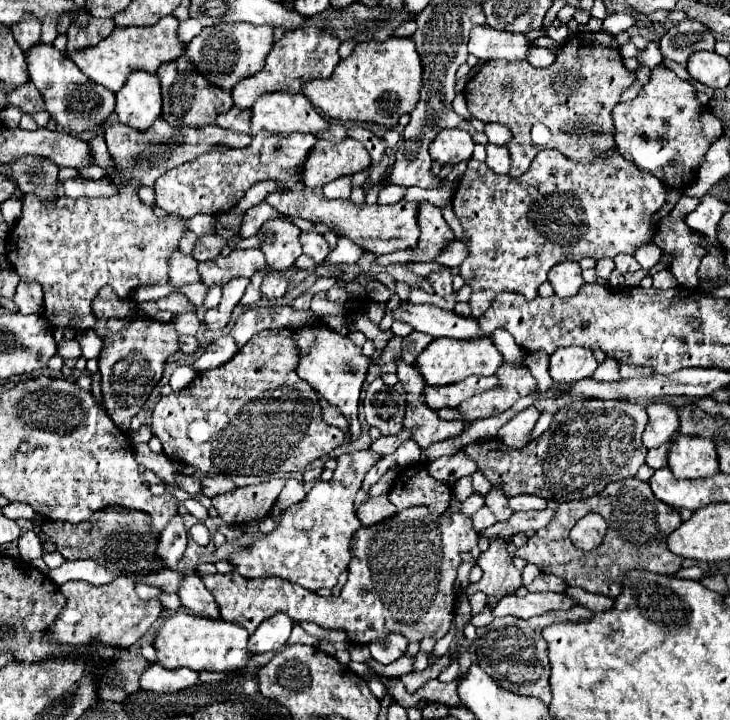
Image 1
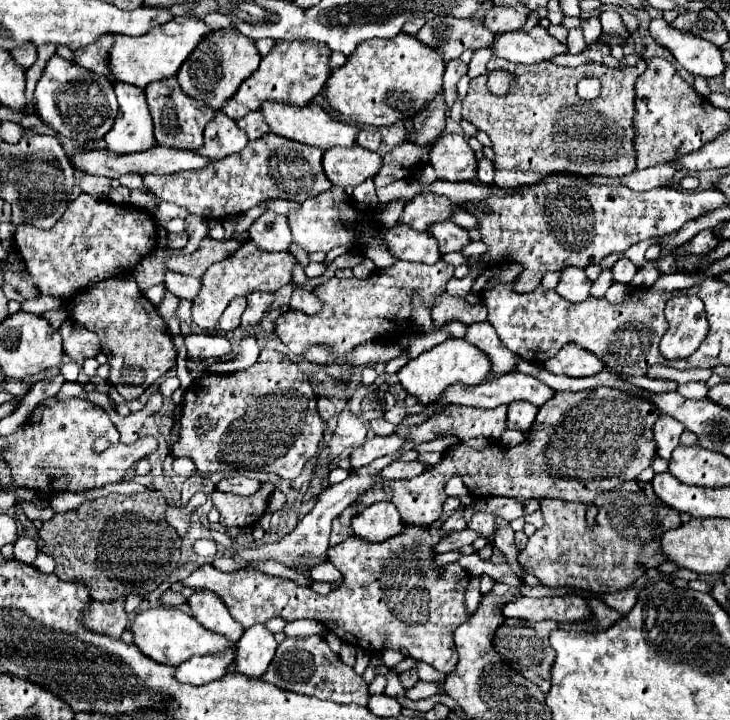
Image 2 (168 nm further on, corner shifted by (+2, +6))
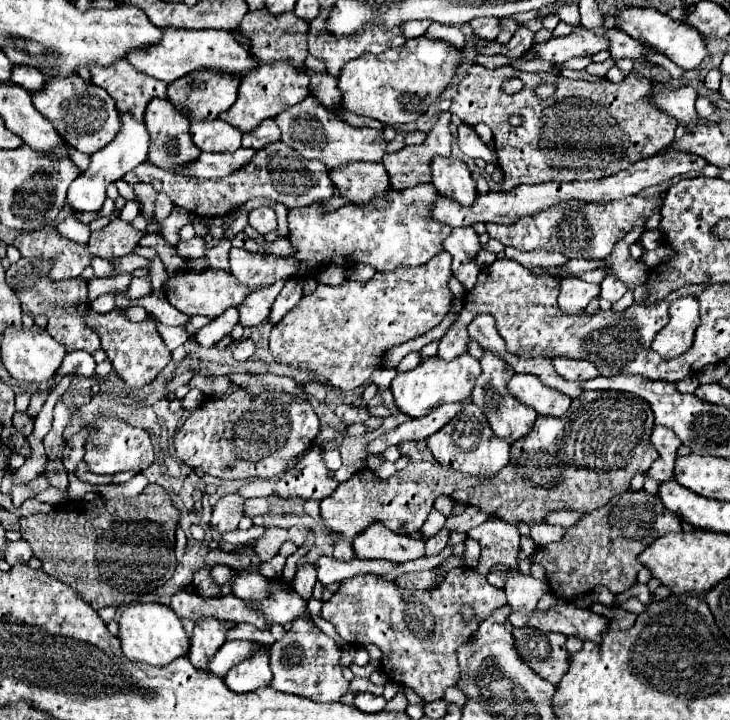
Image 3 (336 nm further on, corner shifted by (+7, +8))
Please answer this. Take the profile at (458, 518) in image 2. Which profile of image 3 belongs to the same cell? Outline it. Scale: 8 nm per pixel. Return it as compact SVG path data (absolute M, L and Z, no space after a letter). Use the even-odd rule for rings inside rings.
M442 528L434 538L426 540L424 556L436 556L436 554L440 554L446 548L446 542L448 542L448 532Z

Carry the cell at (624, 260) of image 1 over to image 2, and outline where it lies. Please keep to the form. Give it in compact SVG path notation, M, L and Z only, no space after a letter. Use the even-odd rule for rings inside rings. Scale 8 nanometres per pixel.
M619 258L611 270L613 270L613 280L623 284L629 284L637 274L637 266L629 258Z

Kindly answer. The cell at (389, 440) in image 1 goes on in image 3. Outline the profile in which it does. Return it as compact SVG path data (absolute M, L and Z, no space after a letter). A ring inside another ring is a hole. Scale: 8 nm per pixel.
M468 402L468 406L458 414L458 420L450 420L446 428L438 430L426 442L430 452L442 466L452 466L456 472L462 472L466 476L476 476L482 480L494 478L510 462L510 444L498 440L498 436L490 432L490 426L486 424L482 410L472 402Z

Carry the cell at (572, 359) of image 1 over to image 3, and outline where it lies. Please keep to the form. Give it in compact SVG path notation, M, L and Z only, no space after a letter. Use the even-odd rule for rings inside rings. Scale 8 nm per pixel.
M558 358L558 360L552 360L554 362L554 370L564 378L564 380L572 380L572 382L578 382L578 380L590 380L590 378L596 378L598 376L598 370L594 368L594 364L590 364L588 360L566 360L566 358Z

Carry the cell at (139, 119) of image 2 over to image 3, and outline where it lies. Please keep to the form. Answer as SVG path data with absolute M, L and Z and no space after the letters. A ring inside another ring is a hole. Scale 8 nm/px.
M122 114L122 132L118 132L118 136L106 146L102 148L100 152L92 154L92 162L88 166L88 170L76 178L72 182L72 186L68 188L68 198L66 198L66 204L74 210L74 212L100 212L104 200L106 200L106 188L124 178L126 172L130 172L132 168L136 168L138 164L146 162L146 156L148 156L148 144L150 144L150 136L146 132L146 126L144 122L136 122L134 118Z

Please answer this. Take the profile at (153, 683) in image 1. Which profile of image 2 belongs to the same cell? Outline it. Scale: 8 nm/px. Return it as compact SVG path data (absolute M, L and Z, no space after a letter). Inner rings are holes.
M235 648L231 654L219 654L219 656L191 656L189 660L181 662L175 668L175 680L183 684L209 684L213 680L219 680L225 676L225 668L235 660Z

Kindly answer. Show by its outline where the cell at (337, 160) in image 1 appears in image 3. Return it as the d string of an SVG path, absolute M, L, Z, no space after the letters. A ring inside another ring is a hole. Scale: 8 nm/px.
M346 164L346 168L330 170L330 180L340 190L340 194L344 198L352 200L352 204L356 204L356 206L370 204L376 196L382 196L382 194L386 194L390 190L388 172L386 172L386 168L382 164Z

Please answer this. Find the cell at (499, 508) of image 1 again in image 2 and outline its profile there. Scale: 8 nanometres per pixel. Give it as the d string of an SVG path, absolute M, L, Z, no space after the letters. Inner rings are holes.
M495 516L495 522L497 522L497 530L495 530L493 544L505 554L507 564L511 566L511 570L513 570L519 578L523 578L523 574L521 574L521 566L519 566L519 562L517 562L517 554L519 554L519 550L517 550L515 540L513 540L513 528L511 528L511 524L509 524L507 520L503 520L501 516Z

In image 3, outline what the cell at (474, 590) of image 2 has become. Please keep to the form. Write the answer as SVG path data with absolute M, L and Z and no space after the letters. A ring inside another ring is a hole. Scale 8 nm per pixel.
M488 520L472 528L468 536L482 546L480 566L476 568L476 572L488 574L494 564L502 564L510 570L518 568L520 534L516 526L502 524L502 520Z

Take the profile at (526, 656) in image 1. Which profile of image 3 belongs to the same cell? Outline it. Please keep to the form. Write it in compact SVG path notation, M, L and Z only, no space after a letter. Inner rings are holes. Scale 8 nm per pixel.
M518 628L514 630L514 636L516 648L520 656L526 660L526 664L530 664L530 668L536 668L536 672L544 680L558 684L566 674L570 662L566 638L530 628Z

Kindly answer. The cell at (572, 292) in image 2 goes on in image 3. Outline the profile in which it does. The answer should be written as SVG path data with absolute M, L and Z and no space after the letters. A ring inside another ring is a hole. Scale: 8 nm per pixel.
M564 278L558 296L558 306L564 314L580 314L598 294L600 284L588 284L580 278Z

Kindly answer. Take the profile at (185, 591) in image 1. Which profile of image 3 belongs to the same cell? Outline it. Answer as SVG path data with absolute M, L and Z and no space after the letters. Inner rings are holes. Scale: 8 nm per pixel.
M200 620L194 626L194 636L192 636L192 646L190 646L188 658L196 670L210 674L208 660L224 644L226 632L228 630L224 628L224 622L220 622L220 620Z

